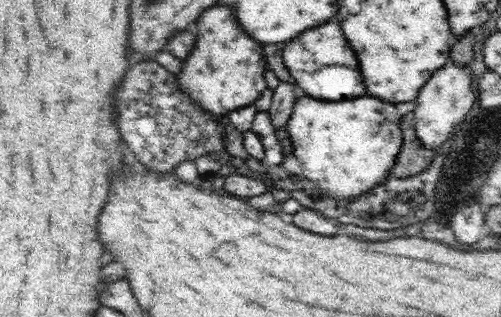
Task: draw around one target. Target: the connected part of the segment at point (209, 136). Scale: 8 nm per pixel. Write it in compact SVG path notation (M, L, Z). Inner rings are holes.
M146 59L124 74L114 106L122 140L148 170L174 172L180 162L195 160L202 153L216 159L224 153L223 135L216 129L213 114L196 105L176 75L156 60Z

